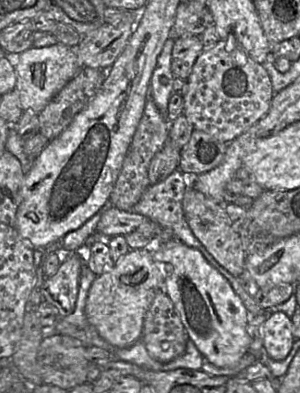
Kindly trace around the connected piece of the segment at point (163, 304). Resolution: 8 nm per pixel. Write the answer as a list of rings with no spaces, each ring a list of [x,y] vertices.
[[[164,288],[157,291],[145,315],[141,337],[149,356],[158,362],[170,362],[186,350],[188,334]]]

